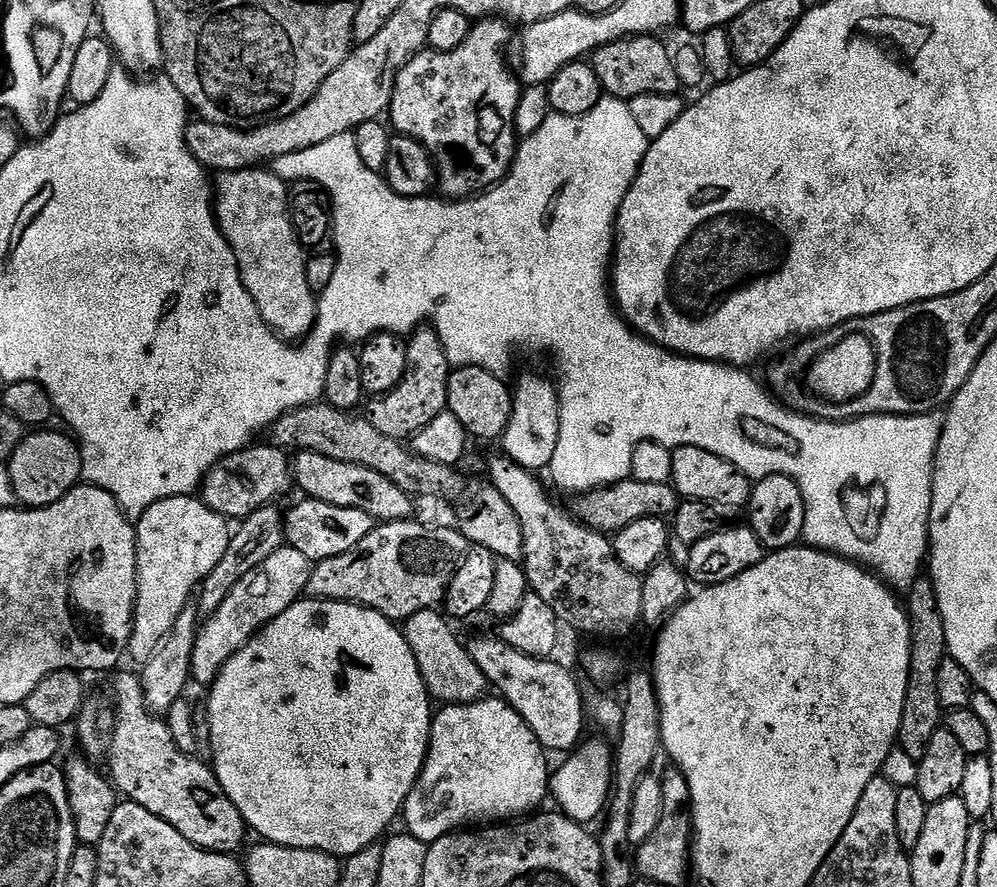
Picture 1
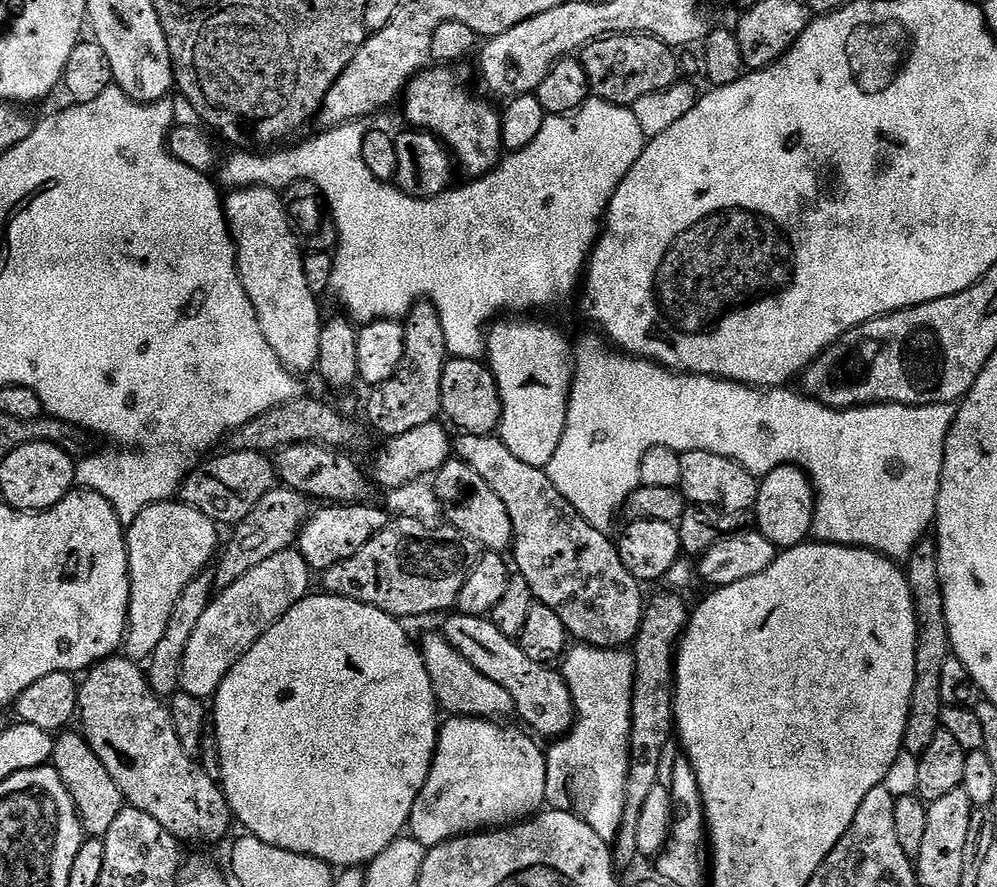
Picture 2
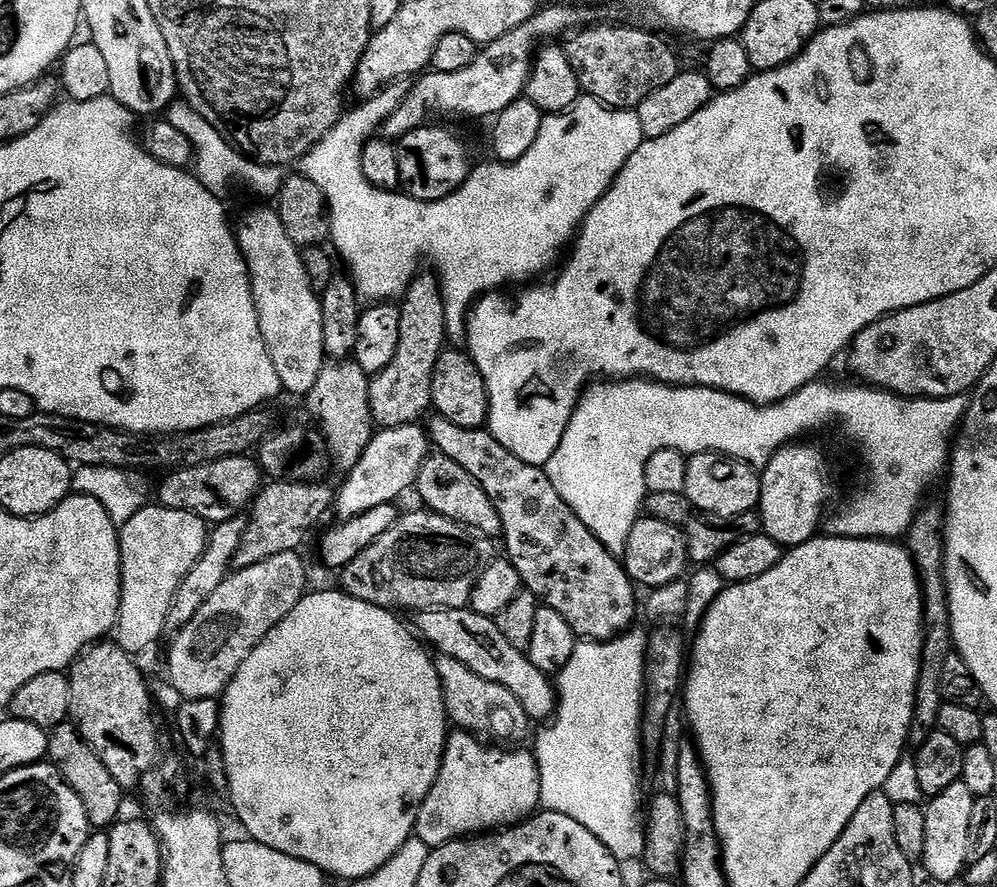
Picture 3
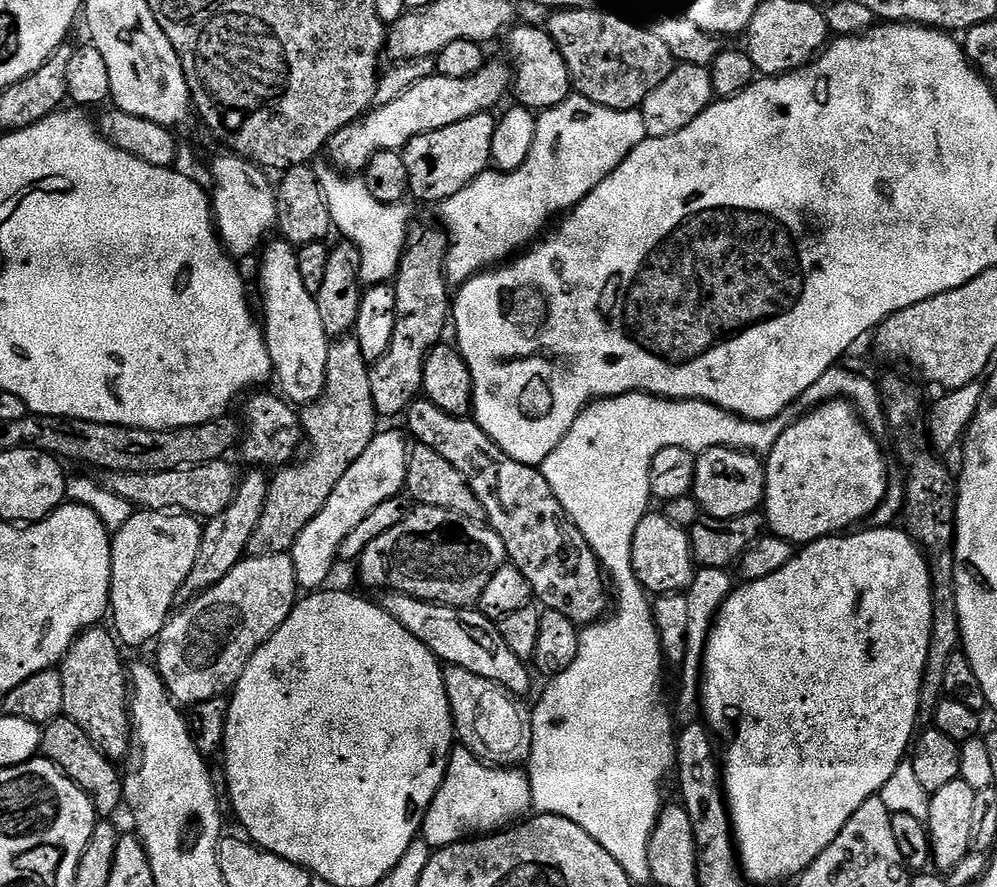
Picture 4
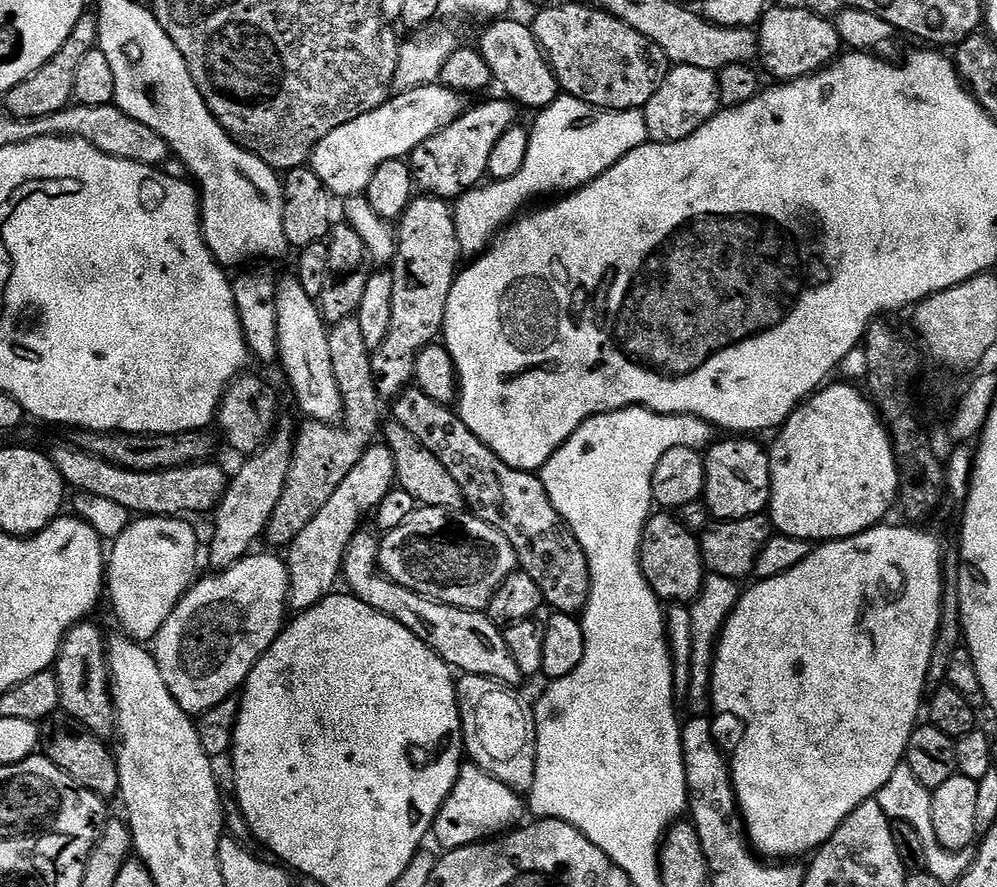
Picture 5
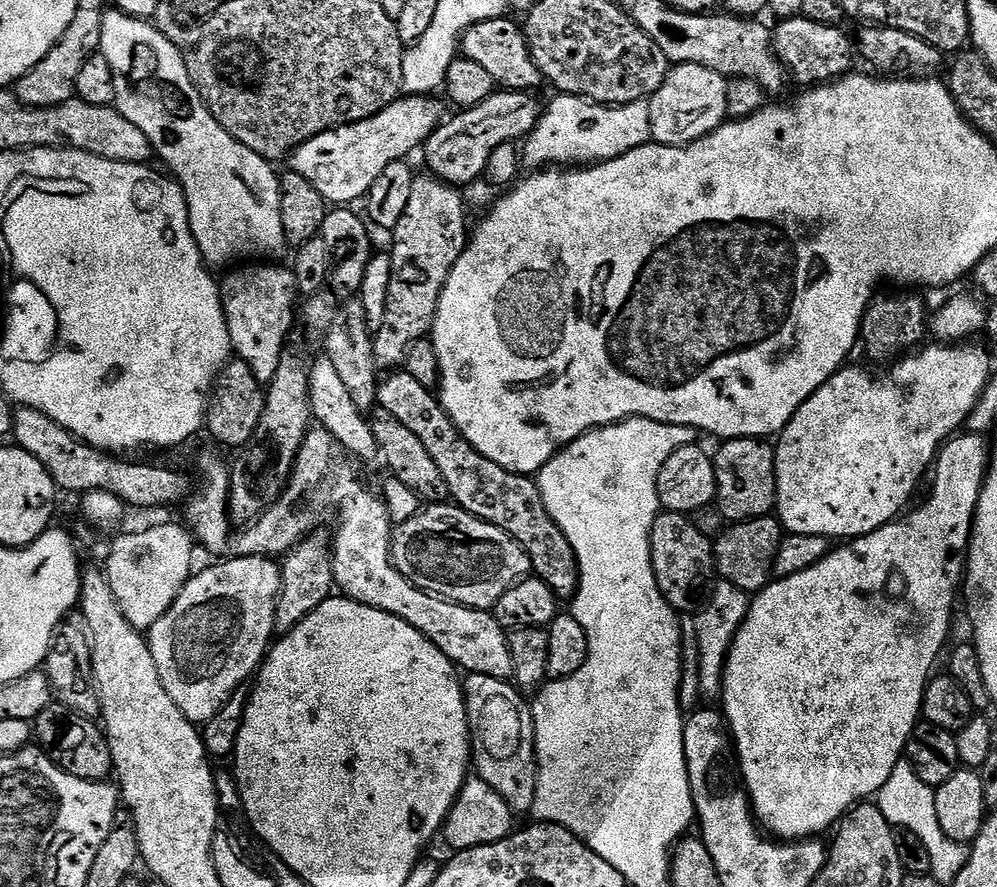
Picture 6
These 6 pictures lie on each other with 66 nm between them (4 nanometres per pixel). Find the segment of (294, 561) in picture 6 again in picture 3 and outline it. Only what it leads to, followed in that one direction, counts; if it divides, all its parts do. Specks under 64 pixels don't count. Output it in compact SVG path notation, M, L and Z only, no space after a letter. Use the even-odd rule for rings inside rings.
M419 423L398 426L397 428L386 428L377 431L372 437L372 441L366 446L362 458L354 467L347 469L344 485L340 492L334 496L334 512L340 520L349 520L358 514L366 514L366 510L374 510L374 506L386 506L387 504L399 501L399 496L404 491L411 489L418 478L418 470L422 470L424 460L430 454L430 441L427 431Z

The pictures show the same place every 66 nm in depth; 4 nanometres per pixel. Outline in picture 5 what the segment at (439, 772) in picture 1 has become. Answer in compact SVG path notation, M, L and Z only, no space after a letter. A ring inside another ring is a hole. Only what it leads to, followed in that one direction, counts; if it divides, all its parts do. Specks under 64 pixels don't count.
M468 762L461 767L458 782L454 782L454 790L450 790L446 802L442 802L442 810L438 810L434 840L436 836L444 850L479 844L489 838L499 837L519 825L525 819L524 812L526 816L526 804L521 793L506 786L504 782L498 782L498 778L476 764Z

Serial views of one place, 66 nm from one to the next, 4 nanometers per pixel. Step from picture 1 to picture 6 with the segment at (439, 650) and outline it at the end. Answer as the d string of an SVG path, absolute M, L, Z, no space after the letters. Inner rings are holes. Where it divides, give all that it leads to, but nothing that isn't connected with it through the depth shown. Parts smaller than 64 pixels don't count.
M486 674L465 675L462 683L468 715L468 735L472 738L472 764L475 775L490 786L494 786L494 790L502 794L506 806L510 806L513 813L531 813L536 801L536 735L532 709L525 693L517 688L515 683L490 678Z

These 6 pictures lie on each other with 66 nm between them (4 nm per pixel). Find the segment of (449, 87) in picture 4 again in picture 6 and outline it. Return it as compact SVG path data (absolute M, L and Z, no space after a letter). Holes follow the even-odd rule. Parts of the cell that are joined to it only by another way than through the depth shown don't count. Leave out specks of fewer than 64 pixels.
M404 96L362 122L343 124L341 128L326 130L305 140L290 157L291 171L302 174L329 205L355 205L355 200L363 201L367 197L370 186L378 182L378 174L390 162L411 157L411 152L430 138L445 116L446 112L432 96Z

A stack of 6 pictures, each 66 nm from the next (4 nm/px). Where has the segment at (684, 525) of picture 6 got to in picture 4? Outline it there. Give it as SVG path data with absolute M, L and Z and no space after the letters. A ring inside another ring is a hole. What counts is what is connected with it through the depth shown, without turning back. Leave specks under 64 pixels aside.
M649 510L642 522L638 522L638 530L634 530L632 543L632 565L634 574L645 592L656 598L687 592L698 569L692 558L688 533L689 529L674 526L674 522L670 522L670 518L663 511Z

